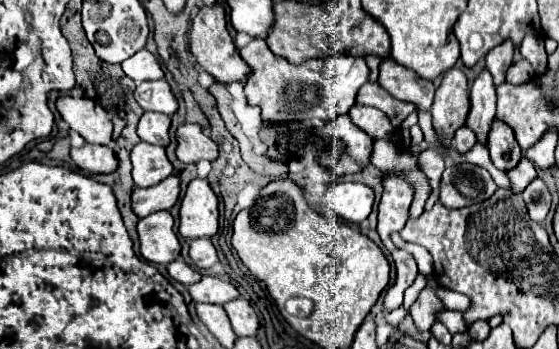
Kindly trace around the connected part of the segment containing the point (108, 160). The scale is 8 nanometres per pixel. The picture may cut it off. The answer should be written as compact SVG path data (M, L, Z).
M84 145L80 149L72 149L70 157L74 165L84 173L98 173L98 175L110 175L116 171L116 157L110 147L100 145Z

